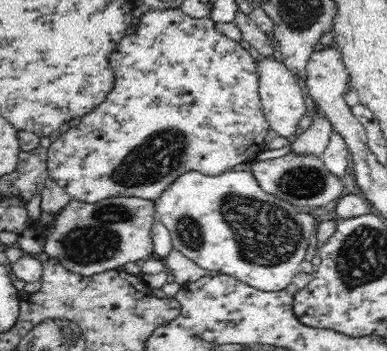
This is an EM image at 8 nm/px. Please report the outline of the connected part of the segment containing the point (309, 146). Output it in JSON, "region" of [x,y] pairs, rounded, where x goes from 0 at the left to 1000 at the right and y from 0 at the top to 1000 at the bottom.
{"region":[[[798,302],[806,350],[793,373],[773,376],[762,402],[749,407],[747,433],[829,453],[855,402],[858,356],[817,302]]]}

